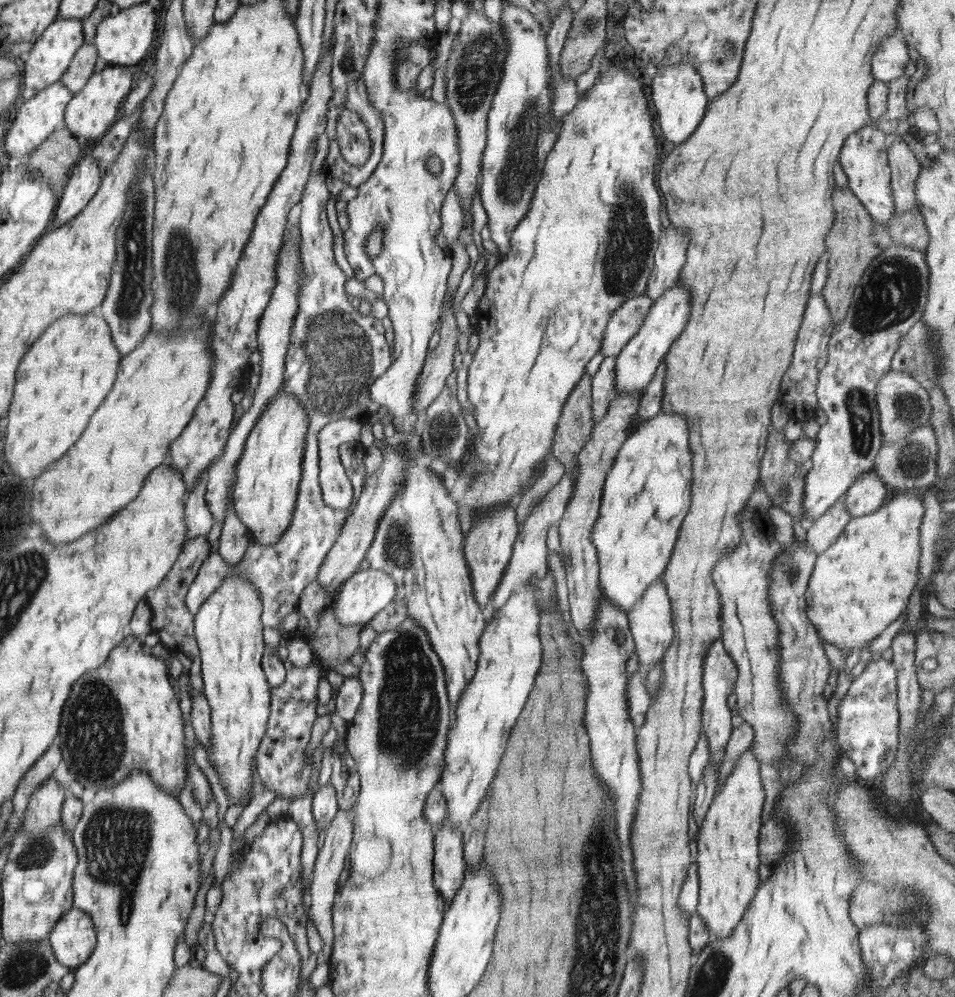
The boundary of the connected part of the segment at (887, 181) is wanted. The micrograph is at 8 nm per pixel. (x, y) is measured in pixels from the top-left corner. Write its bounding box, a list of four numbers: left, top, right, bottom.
[839,125,896,225]

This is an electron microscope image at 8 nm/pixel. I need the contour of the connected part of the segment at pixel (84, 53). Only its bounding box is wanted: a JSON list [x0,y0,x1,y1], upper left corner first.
[60,42,98,93]

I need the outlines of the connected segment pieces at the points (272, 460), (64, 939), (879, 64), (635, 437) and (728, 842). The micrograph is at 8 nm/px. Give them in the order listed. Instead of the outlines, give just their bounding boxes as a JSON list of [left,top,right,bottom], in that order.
[[233,387,309,545],[48,907,98,970],[871,32,910,83],[591,411,693,614],[696,749,765,939]]

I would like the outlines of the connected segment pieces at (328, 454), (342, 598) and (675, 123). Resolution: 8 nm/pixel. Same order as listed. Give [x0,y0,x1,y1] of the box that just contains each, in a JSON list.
[[317,418,362,509],[333,570,396,626],[650,61,710,146]]

